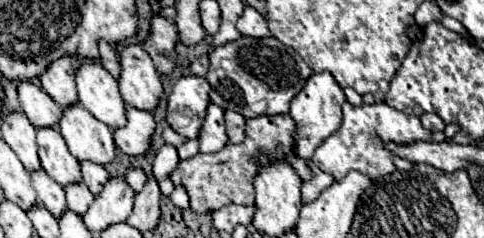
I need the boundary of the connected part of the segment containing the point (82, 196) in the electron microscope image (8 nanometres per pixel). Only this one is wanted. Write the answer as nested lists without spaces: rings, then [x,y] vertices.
[[[84,182],[80,184],[72,184],[72,188],[66,188],[66,200],[68,200],[68,208],[78,214],[84,216],[86,210],[90,208],[90,204],[94,202],[92,192],[88,192],[88,186]]]

